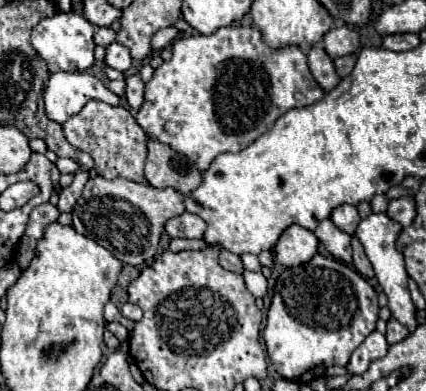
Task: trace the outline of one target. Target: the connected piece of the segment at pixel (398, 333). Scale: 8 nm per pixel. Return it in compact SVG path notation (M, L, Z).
M391 317L391 319L387 321L387 335L385 335L385 337L387 337L387 343L389 343L389 345L403 341L407 335L409 335L409 329L403 327L397 319Z

